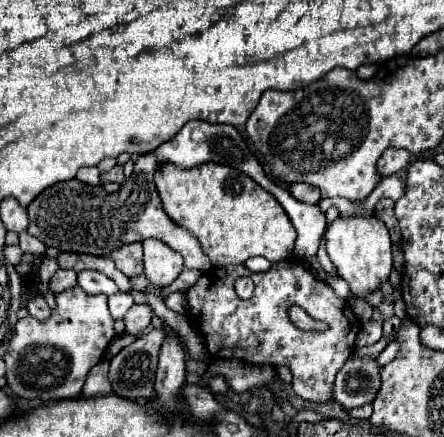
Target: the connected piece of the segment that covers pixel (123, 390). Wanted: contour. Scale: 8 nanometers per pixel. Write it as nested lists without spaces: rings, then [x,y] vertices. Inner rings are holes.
[[[150,330],[142,336],[138,336],[136,342],[132,342],[130,346],[122,348],[110,364],[110,382],[112,382],[112,392],[124,396],[124,398],[132,398],[132,400],[150,400],[156,396],[154,392],[154,380],[156,380],[156,364],[158,364],[158,350],[162,346],[166,332],[164,330]]]

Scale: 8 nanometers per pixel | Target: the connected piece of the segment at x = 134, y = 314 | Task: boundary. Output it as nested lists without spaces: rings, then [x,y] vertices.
[[[138,304],[138,306],[132,306],[126,316],[124,316],[124,322],[126,322],[126,332],[128,334],[142,334],[150,328],[150,322],[152,322],[152,310],[150,306],[144,306],[144,304]]]

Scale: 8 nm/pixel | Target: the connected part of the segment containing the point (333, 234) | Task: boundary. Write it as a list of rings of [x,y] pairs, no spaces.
[[[374,214],[370,216],[338,216],[326,228],[326,252],[332,264],[338,270],[338,276],[344,278],[356,298],[366,298],[368,292],[378,290],[382,282],[388,280],[392,270],[392,246],[386,224]]]

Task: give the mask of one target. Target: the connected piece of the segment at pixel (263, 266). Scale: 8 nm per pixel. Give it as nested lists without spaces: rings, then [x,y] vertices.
[[[257,256],[248,259],[245,266],[252,272],[265,272],[271,268],[272,263],[262,256]]]

